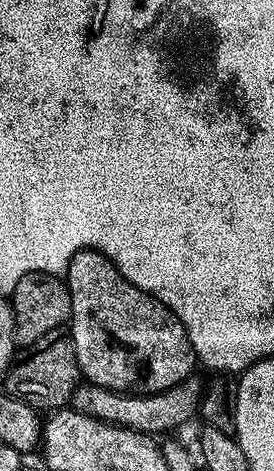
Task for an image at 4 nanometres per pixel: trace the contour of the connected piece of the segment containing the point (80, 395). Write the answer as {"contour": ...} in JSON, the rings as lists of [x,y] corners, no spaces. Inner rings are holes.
{"contour":[[[194,375],[185,381],[180,381],[175,387],[166,389],[164,393],[146,393],[144,395],[130,395],[125,391],[108,389],[88,383],[78,384],[73,392],[71,407],[76,413],[87,415],[91,419],[99,419],[108,425],[118,425],[120,429],[130,429],[136,433],[169,433],[180,425],[185,425],[194,416],[198,416],[201,408],[201,398],[207,389],[201,386],[200,376]]]}

